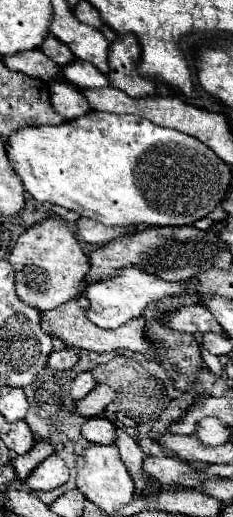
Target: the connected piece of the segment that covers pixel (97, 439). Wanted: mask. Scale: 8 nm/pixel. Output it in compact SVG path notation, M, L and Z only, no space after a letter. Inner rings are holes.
M95 416L95 418L89 418L81 426L81 434L83 434L83 438L87 438L89 442L95 442L95 444L111 444L111 442L115 442L115 424L109 422L107 418Z

